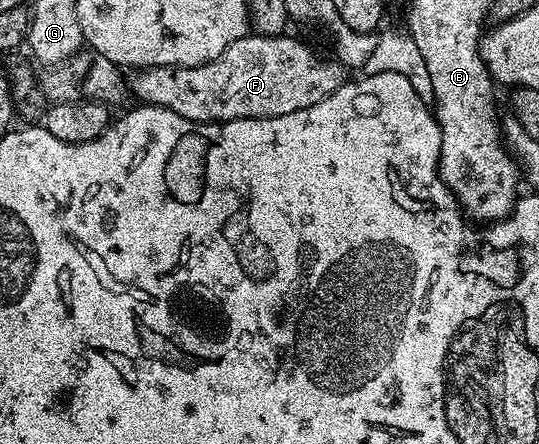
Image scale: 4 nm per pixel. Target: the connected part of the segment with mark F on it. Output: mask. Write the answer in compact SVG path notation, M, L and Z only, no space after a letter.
M253 32L247 33L245 38L236 40L232 44L228 44L228 48L224 48L224 52L220 52L220 56L216 56L216 60L210 60L199 66L148 66L138 68L133 71L134 75L129 75L128 90L131 95L136 94L141 103L151 106L163 106L172 112L176 112L182 118L187 118L189 122L231 122L237 118L279 118L280 116L288 116L288 112L300 112L312 108L312 104L320 104L320 100L324 100L328 96L332 96L339 90L344 81L343 67L337 61L330 60L325 62L322 58L317 58L308 47L302 42L297 42L294 38L286 38L287 36L261 36Z

